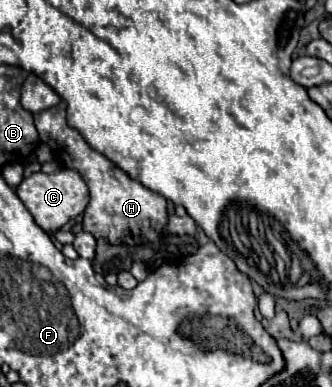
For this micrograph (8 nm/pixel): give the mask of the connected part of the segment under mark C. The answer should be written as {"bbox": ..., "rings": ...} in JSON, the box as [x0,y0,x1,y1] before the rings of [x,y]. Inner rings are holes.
{"bbox":[16,170,88,232],"rings":[[[60,170],[54,174],[34,172],[16,186],[16,194],[44,232],[60,230],[68,220],[80,216],[88,204],[88,186],[76,170]]]}

